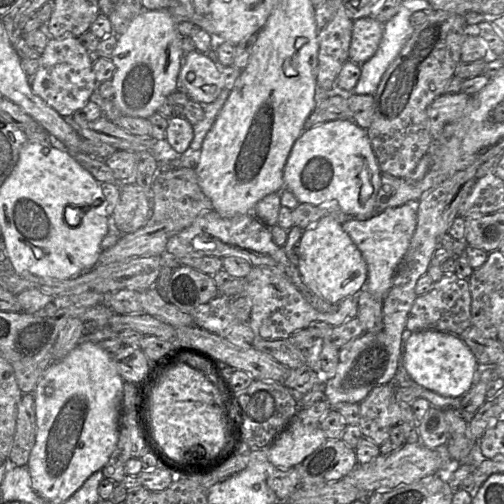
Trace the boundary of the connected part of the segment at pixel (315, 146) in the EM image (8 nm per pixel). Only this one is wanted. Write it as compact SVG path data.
M350 119L328 120L303 130L286 160L283 187L260 199L253 213L264 225L273 227L278 220L281 194L289 190L299 203L336 205L353 218L367 219L375 213L381 175L367 131Z

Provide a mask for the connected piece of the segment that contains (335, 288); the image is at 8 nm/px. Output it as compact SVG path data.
M324 216L317 223L303 231L298 251L298 271L305 285L331 304L338 304L347 297L357 297L366 288L367 264L357 246L332 216Z

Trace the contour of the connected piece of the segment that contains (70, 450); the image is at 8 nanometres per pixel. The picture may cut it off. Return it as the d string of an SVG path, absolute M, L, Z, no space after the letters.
M81 341L67 356L61 360L52 362L45 370L33 393L35 398L37 433L35 444L26 465L31 477L32 488L43 499L53 503L66 501L93 473L102 470L107 464L119 439L120 411L124 383L125 381L118 372L113 355L90 341Z

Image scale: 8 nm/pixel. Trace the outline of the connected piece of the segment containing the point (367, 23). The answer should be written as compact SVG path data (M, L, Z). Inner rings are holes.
M365 17L354 20L349 60L363 64L376 52L381 42L384 23L375 17Z

